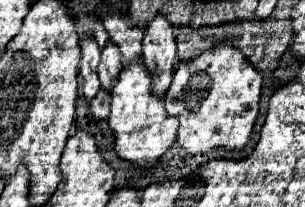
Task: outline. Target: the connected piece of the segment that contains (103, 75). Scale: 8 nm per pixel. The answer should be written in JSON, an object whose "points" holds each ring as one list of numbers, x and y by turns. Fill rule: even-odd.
{"points":[[109,40,103,50,101,50,101,62,99,62,99,80,101,80,101,86,111,90,113,84,117,82,117,74,121,72,121,50,119,46]]}

